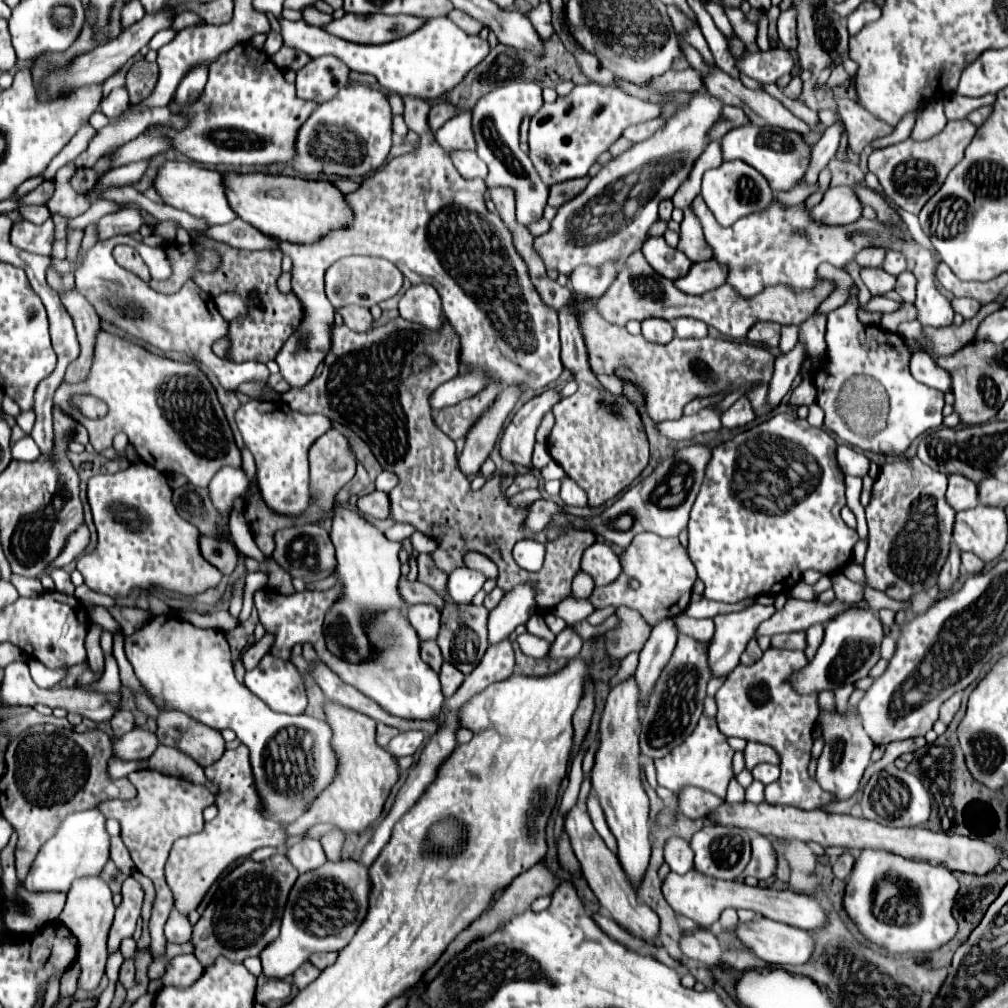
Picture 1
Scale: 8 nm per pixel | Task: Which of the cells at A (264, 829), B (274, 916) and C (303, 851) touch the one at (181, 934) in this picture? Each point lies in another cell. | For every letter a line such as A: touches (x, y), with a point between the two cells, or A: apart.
A: touches (180, 912)
B: touches (190, 934)
C: apart

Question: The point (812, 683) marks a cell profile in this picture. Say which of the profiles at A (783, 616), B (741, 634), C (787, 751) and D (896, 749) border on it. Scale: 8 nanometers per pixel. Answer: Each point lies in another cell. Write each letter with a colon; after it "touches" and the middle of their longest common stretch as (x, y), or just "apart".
A: touches (844, 610)
B: apart
C: touches (792, 686)
D: apart

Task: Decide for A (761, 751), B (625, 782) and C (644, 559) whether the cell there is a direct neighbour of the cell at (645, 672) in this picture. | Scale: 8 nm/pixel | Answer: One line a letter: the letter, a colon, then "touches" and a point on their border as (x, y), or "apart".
A: apart
B: touches (638, 687)
C: touches (661, 619)

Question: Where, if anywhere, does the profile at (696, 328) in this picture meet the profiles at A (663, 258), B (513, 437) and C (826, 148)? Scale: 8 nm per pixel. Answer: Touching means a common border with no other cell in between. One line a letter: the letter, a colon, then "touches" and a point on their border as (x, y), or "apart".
A: apart
B: apart
C: apart

